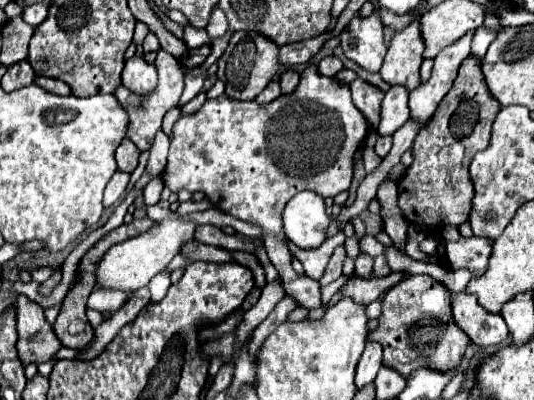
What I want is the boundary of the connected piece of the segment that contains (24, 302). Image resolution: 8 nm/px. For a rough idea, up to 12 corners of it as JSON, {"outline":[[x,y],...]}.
{"outline":[[17,298],[17,352],[23,366],[61,348],[43,308]]}

